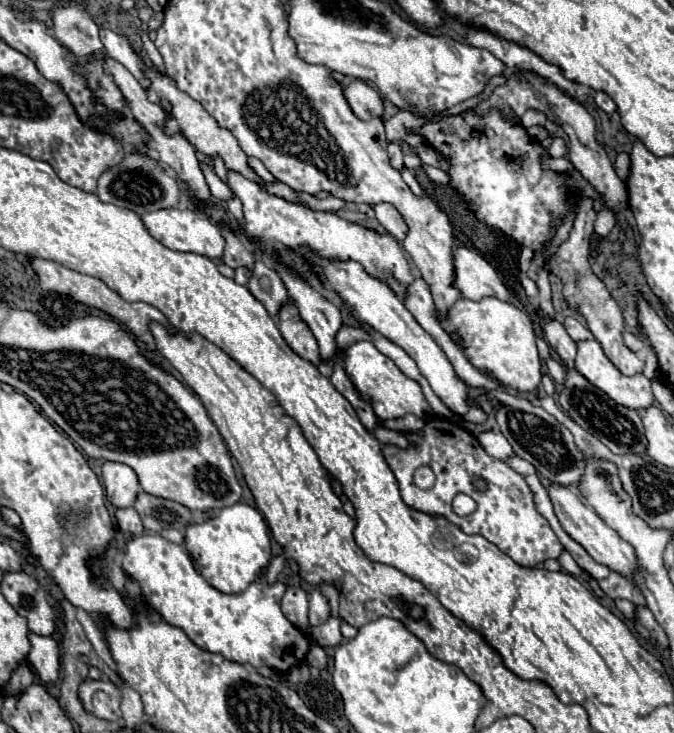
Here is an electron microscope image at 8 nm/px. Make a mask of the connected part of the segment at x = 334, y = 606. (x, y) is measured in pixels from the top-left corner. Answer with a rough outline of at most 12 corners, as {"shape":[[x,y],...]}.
{"shape":[[321,583],[319,589],[331,599],[331,615],[339,609],[339,587],[335,583]]}

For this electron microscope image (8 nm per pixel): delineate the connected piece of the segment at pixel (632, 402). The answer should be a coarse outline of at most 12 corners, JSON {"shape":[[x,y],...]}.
{"shape":[[595,339],[577,341],[575,369],[615,403],[653,403],[645,375],[625,377]]}

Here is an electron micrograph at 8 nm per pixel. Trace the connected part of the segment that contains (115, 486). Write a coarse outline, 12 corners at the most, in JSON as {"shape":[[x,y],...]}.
{"shape":[[105,461],[101,475],[113,507],[131,507],[141,485],[129,465]]}

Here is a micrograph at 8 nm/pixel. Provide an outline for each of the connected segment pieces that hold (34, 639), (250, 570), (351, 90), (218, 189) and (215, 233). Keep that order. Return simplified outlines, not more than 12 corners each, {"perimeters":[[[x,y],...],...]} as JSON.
{"perimeters":[[[29,633],[27,661],[49,685],[59,679],[59,645]],[[245,503],[189,523],[185,549],[219,591],[269,565],[263,515]],[[351,81],[343,95],[359,119],[381,117],[381,95],[365,81]],[[199,163],[211,195],[217,201],[233,199],[231,187],[217,177],[213,165]],[[189,207],[141,215],[149,235],[175,251],[223,255],[215,223]]]}

